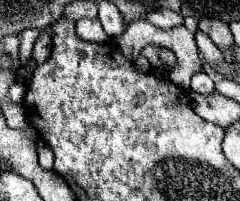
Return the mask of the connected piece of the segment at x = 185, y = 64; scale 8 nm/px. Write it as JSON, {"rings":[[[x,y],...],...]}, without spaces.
{"rings":[[[153,26],[151,34],[153,46],[165,46],[177,54],[177,68],[171,70],[173,84],[188,90],[191,82],[191,74],[201,70],[199,62],[199,50],[195,46],[195,34],[189,32],[185,26],[171,28],[171,30],[159,30]]]}

